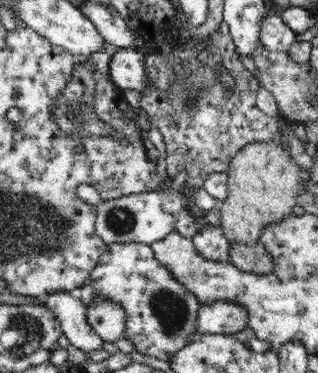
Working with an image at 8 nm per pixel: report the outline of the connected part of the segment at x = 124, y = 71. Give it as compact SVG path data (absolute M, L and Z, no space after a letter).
M118 47L111 57L108 77L121 89L134 89L142 95L149 83L144 55L133 48Z

